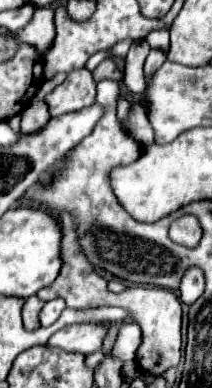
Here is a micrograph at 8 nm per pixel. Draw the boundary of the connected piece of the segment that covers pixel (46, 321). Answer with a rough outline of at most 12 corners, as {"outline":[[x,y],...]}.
{"outline":[[62,299],[44,303],[40,323],[52,325],[66,303]]}

